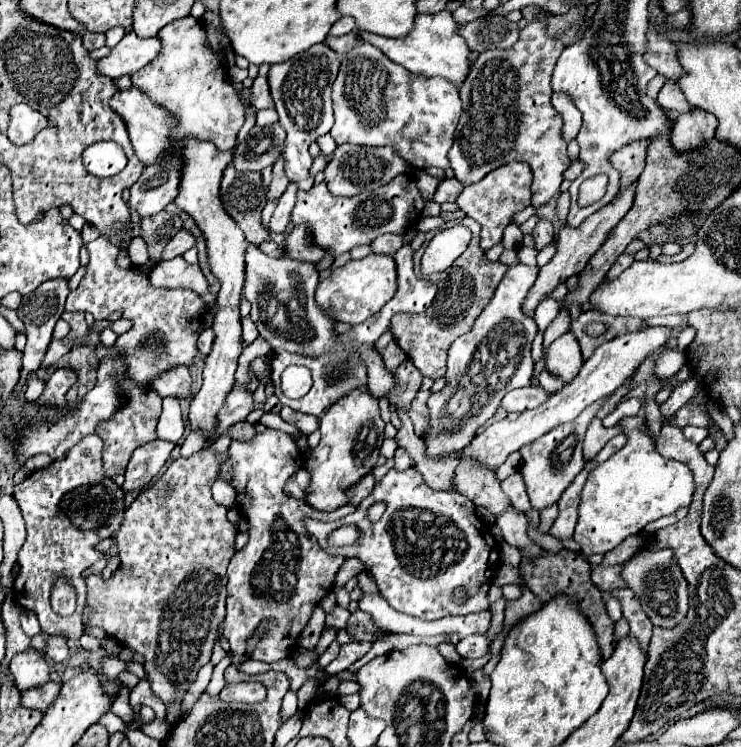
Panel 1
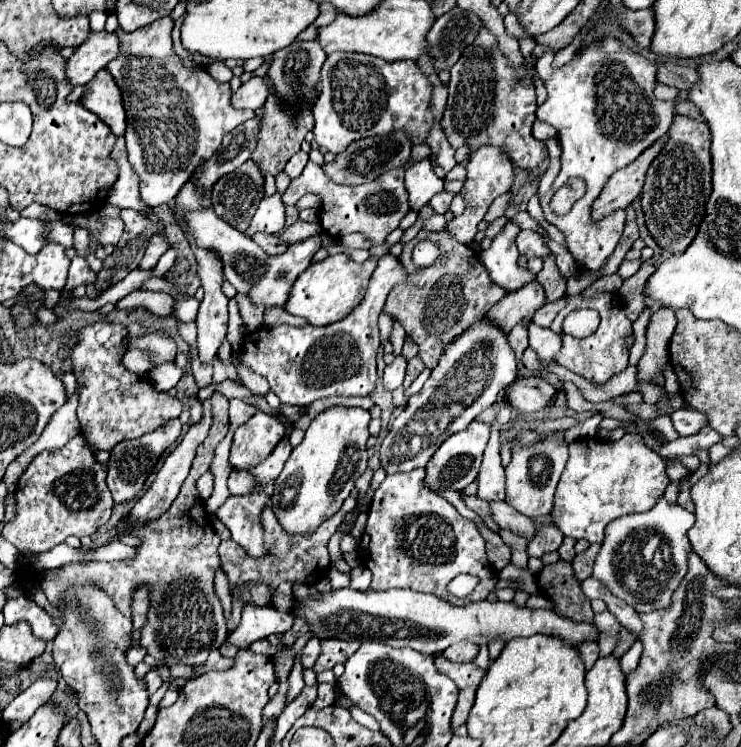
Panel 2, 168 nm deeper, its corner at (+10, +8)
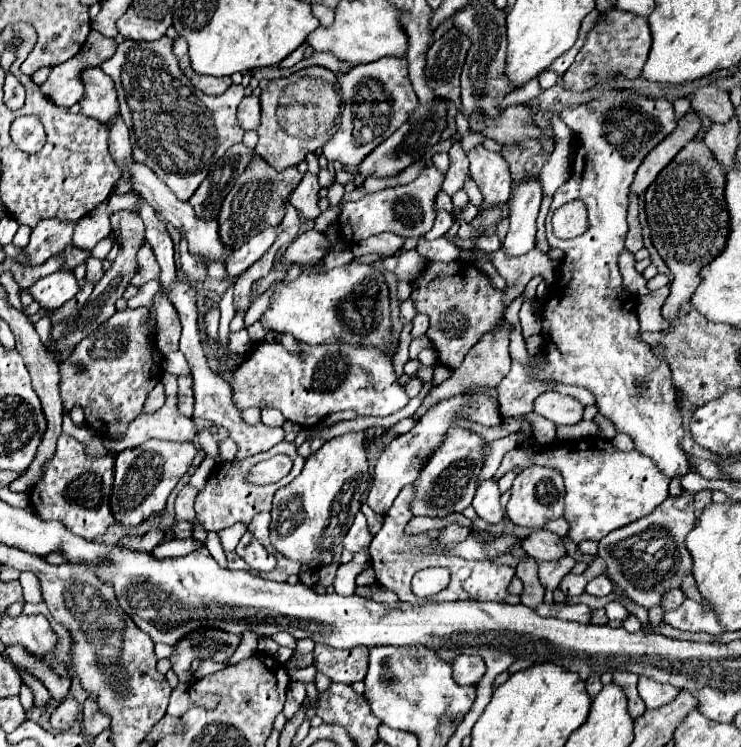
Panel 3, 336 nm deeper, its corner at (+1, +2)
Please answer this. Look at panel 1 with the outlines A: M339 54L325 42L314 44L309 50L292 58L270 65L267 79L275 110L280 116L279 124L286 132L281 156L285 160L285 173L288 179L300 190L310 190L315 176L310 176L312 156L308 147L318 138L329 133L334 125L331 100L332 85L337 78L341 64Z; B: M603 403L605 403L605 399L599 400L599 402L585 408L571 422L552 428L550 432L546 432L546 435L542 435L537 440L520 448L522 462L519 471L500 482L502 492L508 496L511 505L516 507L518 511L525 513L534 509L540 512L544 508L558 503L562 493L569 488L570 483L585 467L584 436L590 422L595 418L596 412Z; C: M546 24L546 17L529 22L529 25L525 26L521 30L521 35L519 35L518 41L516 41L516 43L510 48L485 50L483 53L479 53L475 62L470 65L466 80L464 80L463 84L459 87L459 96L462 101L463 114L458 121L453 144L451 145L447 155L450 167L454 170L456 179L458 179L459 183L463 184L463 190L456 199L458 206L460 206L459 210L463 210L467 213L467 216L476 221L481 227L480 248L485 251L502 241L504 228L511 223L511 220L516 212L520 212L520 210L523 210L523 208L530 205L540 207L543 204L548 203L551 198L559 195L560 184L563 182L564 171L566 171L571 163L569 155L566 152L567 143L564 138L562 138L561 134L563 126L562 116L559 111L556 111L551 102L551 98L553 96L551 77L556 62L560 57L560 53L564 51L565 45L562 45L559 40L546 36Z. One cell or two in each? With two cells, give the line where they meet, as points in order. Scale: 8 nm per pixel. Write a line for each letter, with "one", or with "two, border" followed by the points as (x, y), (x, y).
A: one
B: two, border (519, 471), (525, 490), (531, 508)
C: two, border (463, 187), (477, 182), (498, 165), (519, 160), (529, 166), (532, 175), (531, 204)

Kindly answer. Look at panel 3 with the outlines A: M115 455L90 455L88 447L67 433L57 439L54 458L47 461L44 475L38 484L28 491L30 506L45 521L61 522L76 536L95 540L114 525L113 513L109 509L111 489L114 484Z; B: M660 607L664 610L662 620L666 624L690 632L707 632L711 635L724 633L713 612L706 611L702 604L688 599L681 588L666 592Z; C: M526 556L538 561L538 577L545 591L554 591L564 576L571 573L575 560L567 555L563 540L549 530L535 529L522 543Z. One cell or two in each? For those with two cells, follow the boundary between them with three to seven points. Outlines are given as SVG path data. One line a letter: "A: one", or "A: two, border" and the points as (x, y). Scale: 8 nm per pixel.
A: one
B: two, border (687, 599), (675, 609), (664, 611)
C: two, border (566, 555), (552, 559), (538, 562)

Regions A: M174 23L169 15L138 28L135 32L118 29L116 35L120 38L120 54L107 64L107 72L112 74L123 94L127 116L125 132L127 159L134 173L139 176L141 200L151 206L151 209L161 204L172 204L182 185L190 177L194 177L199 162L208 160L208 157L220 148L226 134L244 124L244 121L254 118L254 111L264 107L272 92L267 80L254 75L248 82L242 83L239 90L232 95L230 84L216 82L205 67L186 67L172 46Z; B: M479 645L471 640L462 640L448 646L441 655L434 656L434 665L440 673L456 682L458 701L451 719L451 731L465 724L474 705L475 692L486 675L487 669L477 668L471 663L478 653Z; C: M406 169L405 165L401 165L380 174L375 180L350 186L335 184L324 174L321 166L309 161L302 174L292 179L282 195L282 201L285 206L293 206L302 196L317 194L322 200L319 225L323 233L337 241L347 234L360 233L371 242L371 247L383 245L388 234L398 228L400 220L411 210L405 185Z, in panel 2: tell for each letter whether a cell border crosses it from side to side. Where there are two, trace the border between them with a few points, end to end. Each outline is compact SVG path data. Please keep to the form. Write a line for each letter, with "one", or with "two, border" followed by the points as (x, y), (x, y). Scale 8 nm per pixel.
A: two, border (231, 94), (230, 102), (234, 107), (250, 108), (253, 111)
B: two, border (441, 655), (443, 654), (451, 661), (470, 663)
C: one

